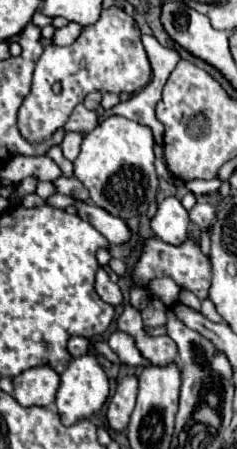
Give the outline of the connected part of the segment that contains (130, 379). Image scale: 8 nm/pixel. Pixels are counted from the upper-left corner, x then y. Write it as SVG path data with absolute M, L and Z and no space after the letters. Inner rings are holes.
M127 374L119 384L117 390L109 402L109 410L107 410L107 420L109 426L115 432L123 432L129 424L131 412L135 408L135 398L137 398L137 376L135 374Z

